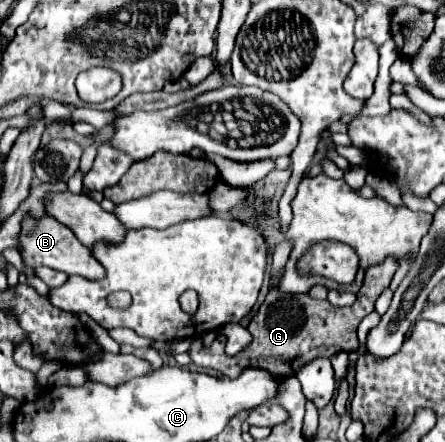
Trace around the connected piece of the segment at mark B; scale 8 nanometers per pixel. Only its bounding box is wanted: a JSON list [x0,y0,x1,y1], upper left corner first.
[20,215,104,279]

